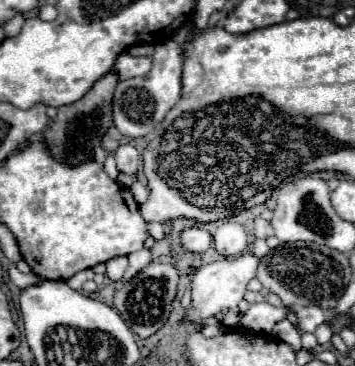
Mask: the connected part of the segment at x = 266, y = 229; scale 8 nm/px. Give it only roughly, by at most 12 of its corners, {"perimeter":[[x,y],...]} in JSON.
{"perimeter":[[255,218],[257,238],[273,236],[273,226],[263,218]]}

